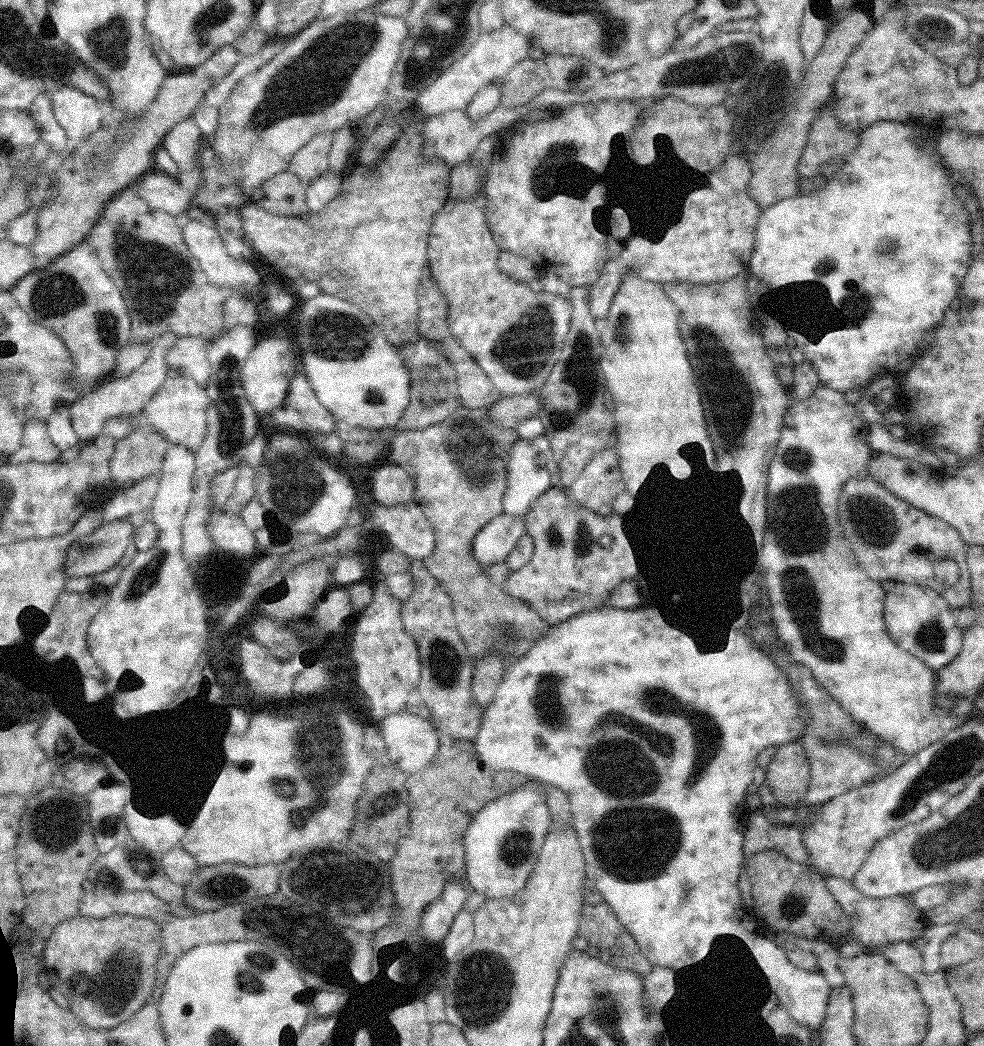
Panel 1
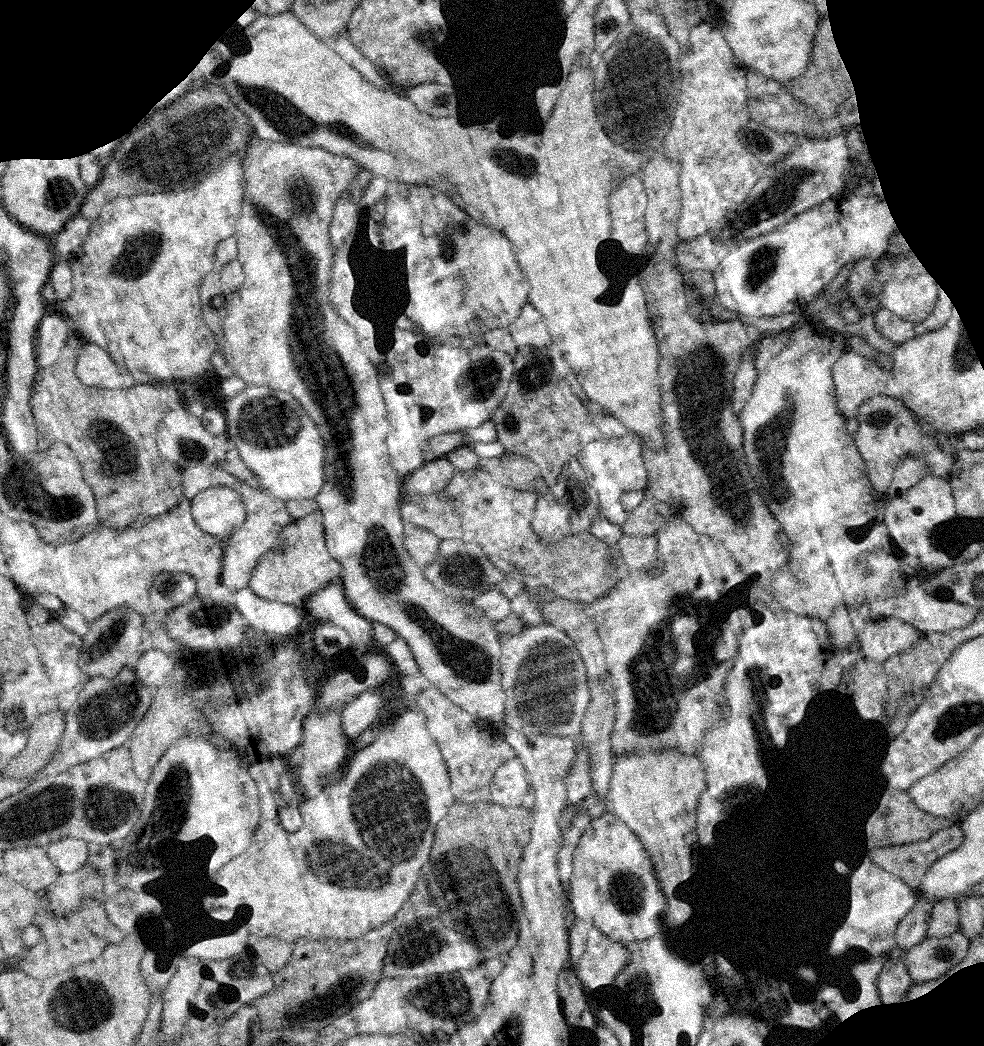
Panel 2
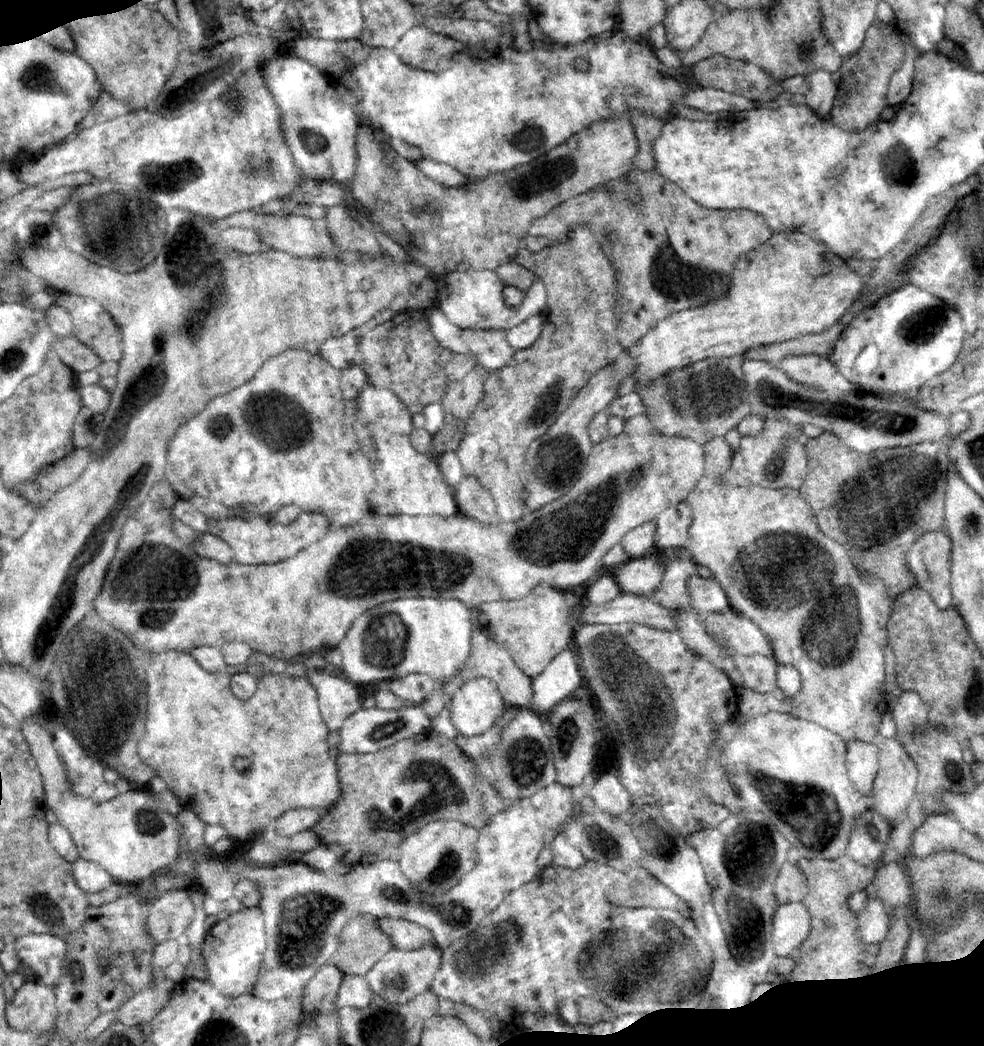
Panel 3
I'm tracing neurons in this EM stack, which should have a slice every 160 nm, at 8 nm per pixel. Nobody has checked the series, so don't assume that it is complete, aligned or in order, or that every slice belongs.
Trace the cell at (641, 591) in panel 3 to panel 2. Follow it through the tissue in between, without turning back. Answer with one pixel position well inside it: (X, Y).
(330, 603)

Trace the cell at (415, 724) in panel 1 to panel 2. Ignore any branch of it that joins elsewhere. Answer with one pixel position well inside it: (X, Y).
(509, 787)

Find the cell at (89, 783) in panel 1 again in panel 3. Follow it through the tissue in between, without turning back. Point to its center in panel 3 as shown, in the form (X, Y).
(937, 831)

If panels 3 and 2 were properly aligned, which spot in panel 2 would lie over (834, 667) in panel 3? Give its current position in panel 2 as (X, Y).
(295, 872)

